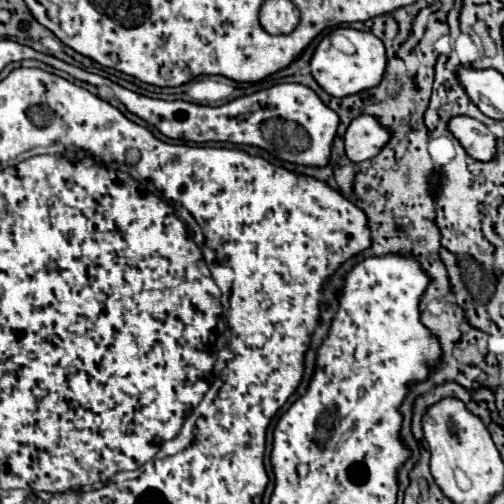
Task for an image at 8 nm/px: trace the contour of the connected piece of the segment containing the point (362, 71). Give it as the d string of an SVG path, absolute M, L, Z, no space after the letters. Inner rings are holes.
M336 29L332 35L326 35L318 47L314 49L314 55L310 59L310 69L312 77L316 83L332 97L348 97L354 93L360 93L362 89L376 87L382 79L384 67L386 67L386 51L384 45L378 37L366 31L356 31L356 29ZM332 35L346 35L346 41L350 41L350 53L346 49L340 49L334 45Z

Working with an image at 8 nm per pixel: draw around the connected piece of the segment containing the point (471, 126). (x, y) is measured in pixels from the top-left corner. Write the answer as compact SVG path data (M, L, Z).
M456 115L448 121L448 131L458 139L466 153L478 161L490 161L496 153L496 137L490 129L466 115Z

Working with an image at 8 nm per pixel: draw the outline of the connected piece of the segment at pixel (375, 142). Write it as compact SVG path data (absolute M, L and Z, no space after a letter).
M356 117L344 135L344 151L352 163L362 163L374 157L388 143L388 131L376 121L376 117Z

